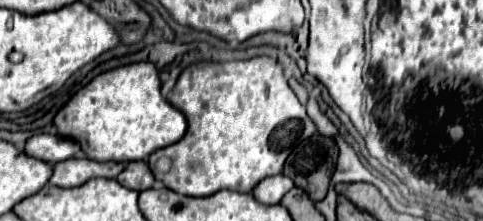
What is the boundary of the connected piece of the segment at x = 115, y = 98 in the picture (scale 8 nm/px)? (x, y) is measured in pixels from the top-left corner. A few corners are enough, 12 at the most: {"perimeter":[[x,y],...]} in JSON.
{"perimeter":[[157,68],[107,70],[55,114],[91,160],[145,160],[187,120]]}

